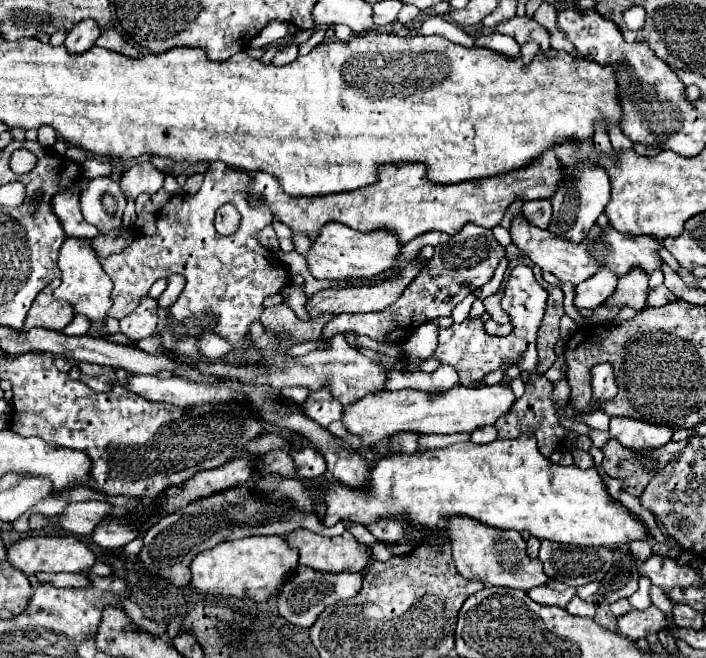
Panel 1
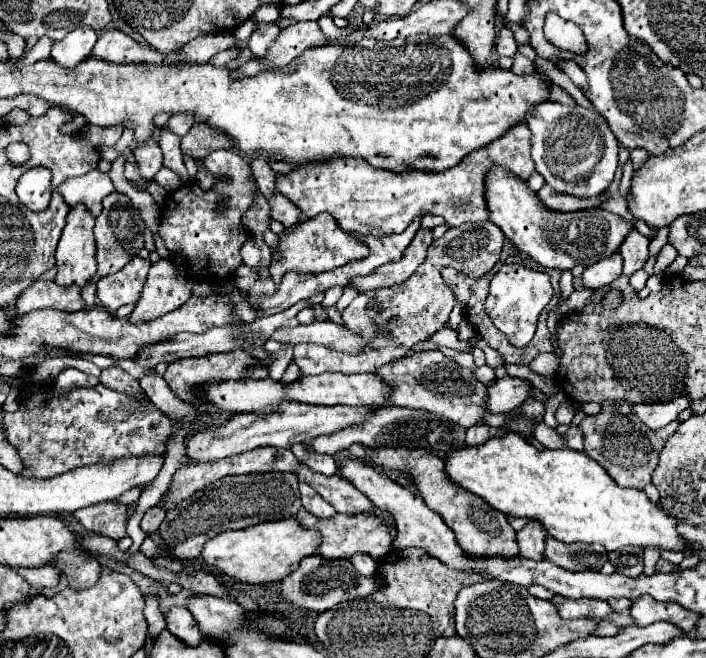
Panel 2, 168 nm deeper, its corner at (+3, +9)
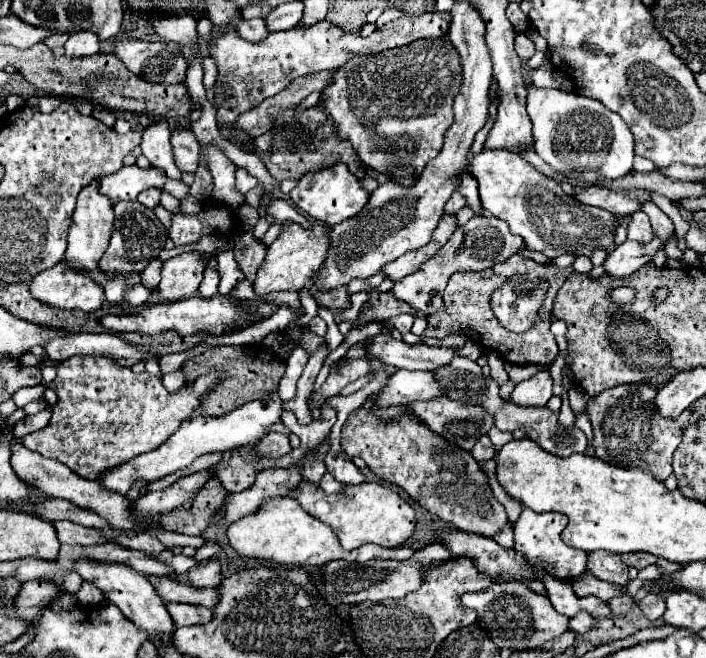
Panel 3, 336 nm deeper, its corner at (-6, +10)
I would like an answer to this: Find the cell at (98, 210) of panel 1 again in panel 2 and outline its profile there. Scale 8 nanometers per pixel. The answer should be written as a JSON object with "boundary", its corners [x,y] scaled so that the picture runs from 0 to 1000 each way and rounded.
{"boundary":[[[160,293],[160,296],[152,296],[146,302],[146,324],[137,330],[137,339],[135,339],[135,366],[137,366],[137,412],[135,418],[126,424],[126,433],[118,439],[118,454],[120,454],[120,464],[123,467],[132,467],[135,460],[135,451],[132,451],[132,442],[135,442],[135,430],[149,421],[149,418],[157,418],[157,415],[166,415],[169,409],[174,409],[191,388],[197,388],[197,381],[203,378],[203,369],[205,369],[205,339],[197,327],[194,318],[186,315],[186,305],[180,296],[174,293]]]}

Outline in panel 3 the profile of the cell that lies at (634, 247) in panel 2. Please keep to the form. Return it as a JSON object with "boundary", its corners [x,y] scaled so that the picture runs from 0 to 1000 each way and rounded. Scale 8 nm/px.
{"boundary":[[[898,322],[895,325],[895,337],[890,343],[890,365],[898,365],[898,368],[924,368],[926,365],[926,353],[924,353],[924,343],[921,343],[921,334],[912,322]]]}

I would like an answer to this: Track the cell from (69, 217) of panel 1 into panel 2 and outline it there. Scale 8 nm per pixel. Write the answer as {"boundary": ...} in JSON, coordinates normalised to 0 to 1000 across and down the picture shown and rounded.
{"boundary":[[[126,260],[115,269],[103,269],[103,272],[95,272],[92,278],[86,278],[86,284],[81,284],[81,290],[92,299],[95,312],[106,312],[106,309],[120,309],[129,324],[137,330],[146,318],[143,305],[163,293],[163,281],[157,275],[157,269],[152,263],[143,263],[143,260]]]}

